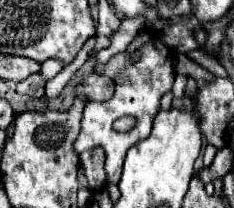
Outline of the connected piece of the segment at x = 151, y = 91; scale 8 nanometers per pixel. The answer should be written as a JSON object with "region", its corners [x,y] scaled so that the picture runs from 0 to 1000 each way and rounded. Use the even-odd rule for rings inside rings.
{"region":[[[645,188],[594,245],[603,245],[603,284],[585,303],[551,303],[551,255],[526,255],[526,264],[500,264],[491,284],[474,284],[474,303],[457,303],[457,322],[432,322],[432,361],[457,361],[491,389],[491,447],[466,486],[380,486],[372,495],[372,514],[355,534],[346,639],[321,678],[329,736],[346,736],[355,716],[389,716],[406,697],[432,697],[449,716],[449,745],[457,745],[449,832],[457,832],[466,889],[509,880],[543,716],[560,697],[577,697],[585,678],[637,659],[654,563],[679,543],[679,486],[714,438],[731,438],[731,409],[748,380],[748,332],[731,303],[739,255],[697,207],[679,207],[679,188]],[[526,553],[585,563],[585,601],[543,639],[491,639],[474,601],[491,572],[509,572]]]}

